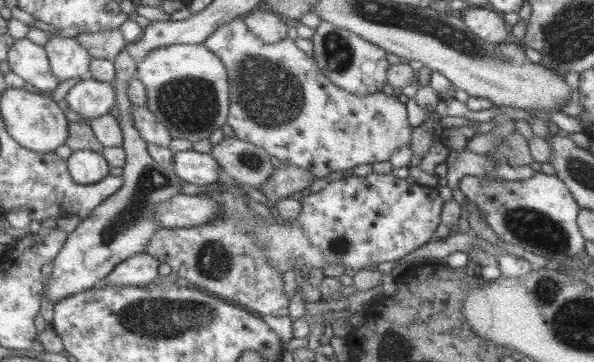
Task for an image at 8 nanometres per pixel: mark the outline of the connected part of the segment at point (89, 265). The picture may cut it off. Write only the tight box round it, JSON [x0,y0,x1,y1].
[47,47,183,304]

